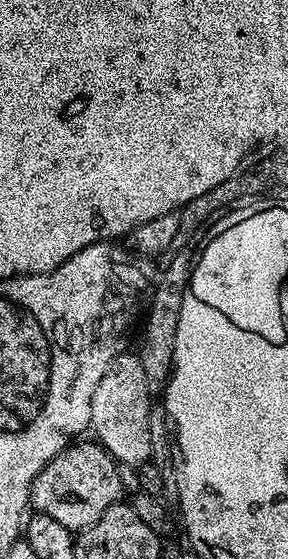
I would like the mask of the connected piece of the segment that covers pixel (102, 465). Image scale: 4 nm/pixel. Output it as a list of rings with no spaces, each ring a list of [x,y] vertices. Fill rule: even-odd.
[[[92,439],[83,441],[69,444],[53,461],[46,463],[46,467],[41,469],[39,475],[34,479],[30,498],[31,508],[35,512],[45,513],[71,531],[89,529],[110,506],[121,500],[119,473],[121,470],[118,468],[118,463],[104,450],[103,445]]]

